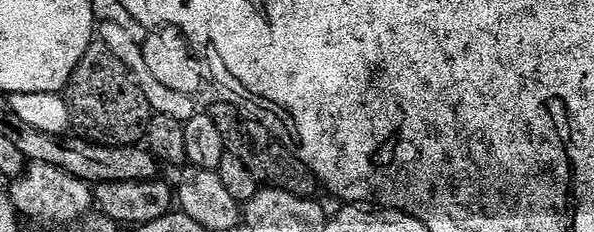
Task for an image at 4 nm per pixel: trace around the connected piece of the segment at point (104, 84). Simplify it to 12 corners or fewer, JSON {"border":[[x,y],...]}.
{"border":[[91,43],[64,92],[89,142],[143,142],[152,112],[129,69]]}

